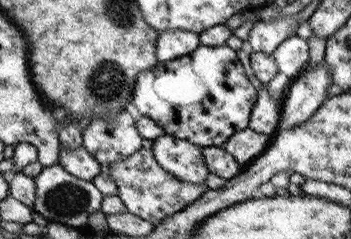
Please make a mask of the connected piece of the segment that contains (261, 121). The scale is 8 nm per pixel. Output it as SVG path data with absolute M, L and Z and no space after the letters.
M262 84L256 92L257 97L250 111L248 127L256 133L273 136L276 132L279 118L276 103L269 96L266 84Z

